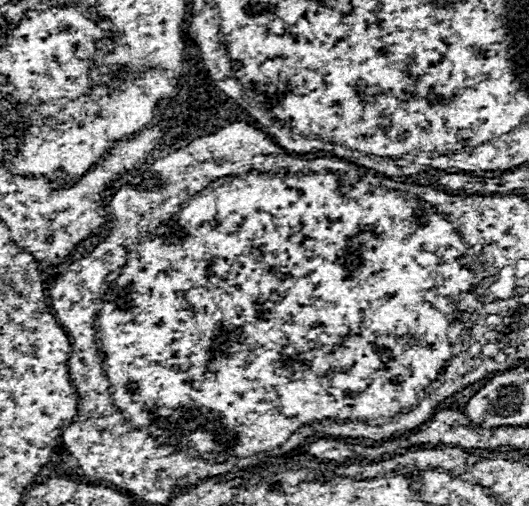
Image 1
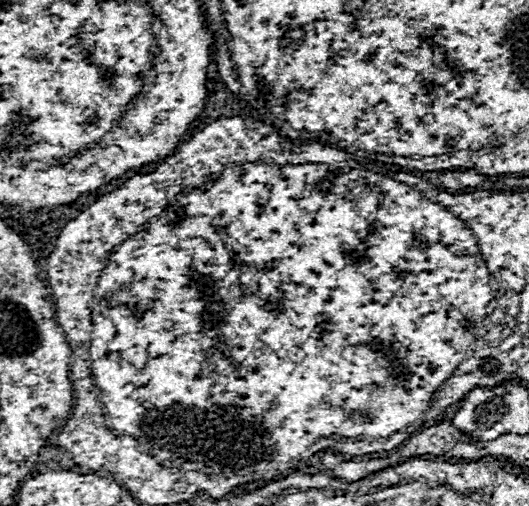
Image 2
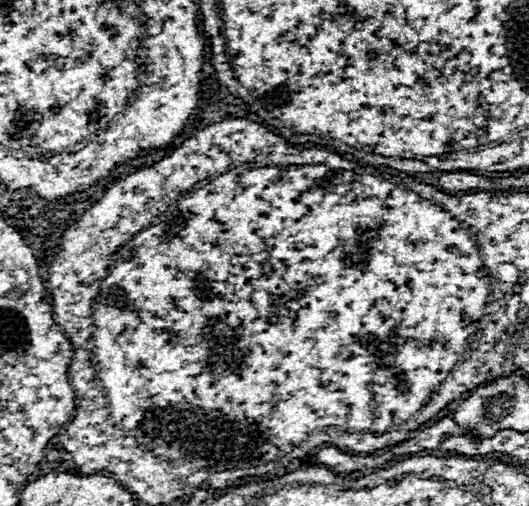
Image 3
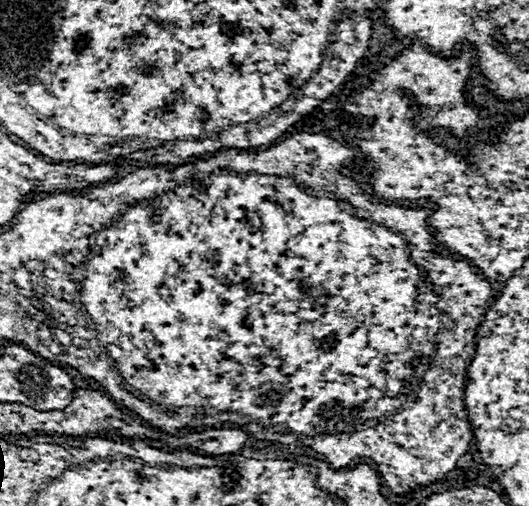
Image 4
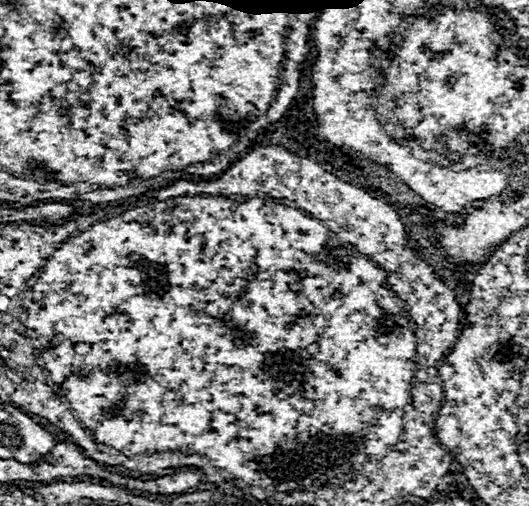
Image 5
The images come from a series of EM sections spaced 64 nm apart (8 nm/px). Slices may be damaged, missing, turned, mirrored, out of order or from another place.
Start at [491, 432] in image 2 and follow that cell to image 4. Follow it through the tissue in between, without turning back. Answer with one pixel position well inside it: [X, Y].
[22, 377]

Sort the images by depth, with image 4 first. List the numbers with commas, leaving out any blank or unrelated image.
4, 1, 5, 3, 2

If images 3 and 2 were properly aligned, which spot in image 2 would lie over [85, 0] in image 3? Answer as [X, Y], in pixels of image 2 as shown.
[85, 0]

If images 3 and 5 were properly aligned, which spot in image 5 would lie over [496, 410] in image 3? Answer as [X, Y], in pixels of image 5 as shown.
[15, 441]

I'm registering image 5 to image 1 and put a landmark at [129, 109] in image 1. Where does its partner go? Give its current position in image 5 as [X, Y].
[377, 133]

